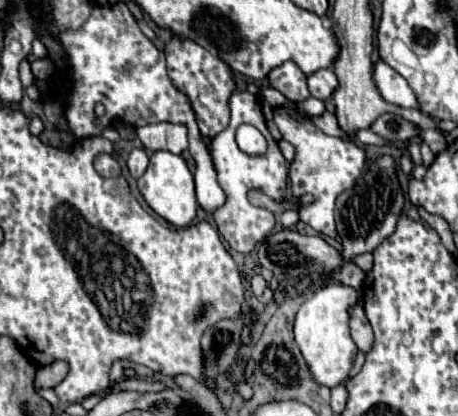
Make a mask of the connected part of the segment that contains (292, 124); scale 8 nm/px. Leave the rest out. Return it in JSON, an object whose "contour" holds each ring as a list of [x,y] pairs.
{"contour":[[[276,107],[274,109],[274,123],[280,129],[282,137],[294,145],[296,155],[294,163],[290,163],[290,181],[292,181],[292,195],[298,201],[302,195],[312,193],[314,203],[308,207],[300,207],[300,219],[310,225],[316,233],[336,239],[334,229],[334,201],[336,197],[350,189],[356,179],[362,175],[362,167],[366,163],[366,149],[354,145],[352,141],[344,141],[338,137],[330,137],[324,131],[320,131],[314,123],[310,123],[306,117],[298,115],[294,109]]]}

